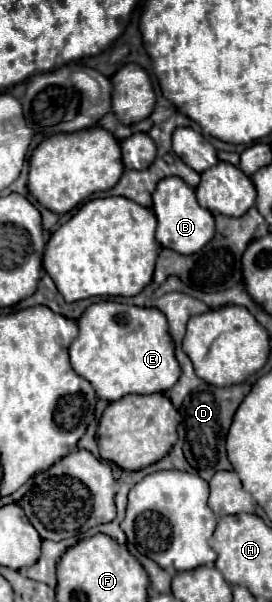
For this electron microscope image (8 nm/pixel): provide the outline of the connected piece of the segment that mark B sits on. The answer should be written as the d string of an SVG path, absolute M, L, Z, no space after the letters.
M166 177L166 179L158 181L156 191L152 193L152 199L154 199L154 205L148 209L154 209L154 213L158 217L156 241L162 247L178 251L182 255L192 255L192 253L198 253L214 237L212 213L198 205L194 189L188 187L180 177Z

